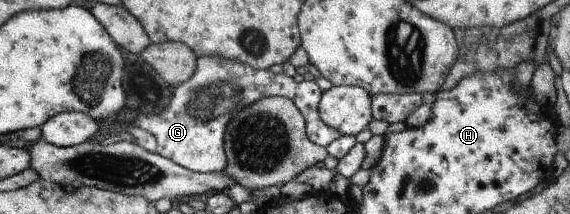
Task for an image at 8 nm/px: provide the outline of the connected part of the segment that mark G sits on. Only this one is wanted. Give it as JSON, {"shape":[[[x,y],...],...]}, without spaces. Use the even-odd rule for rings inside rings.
{"shape":[[[201,56],[196,57],[195,75],[173,86],[172,97],[165,110],[160,115],[137,117],[131,126],[151,133],[156,139],[158,154],[179,167],[197,173],[221,172],[226,166],[222,134],[227,122],[233,119],[237,111],[262,97],[281,96],[290,99],[301,112],[307,137],[314,144],[325,147],[335,141],[341,136],[340,133],[325,125],[318,114],[321,94],[315,80],[296,83],[292,77],[273,74],[268,69],[253,69],[240,61]]]}

